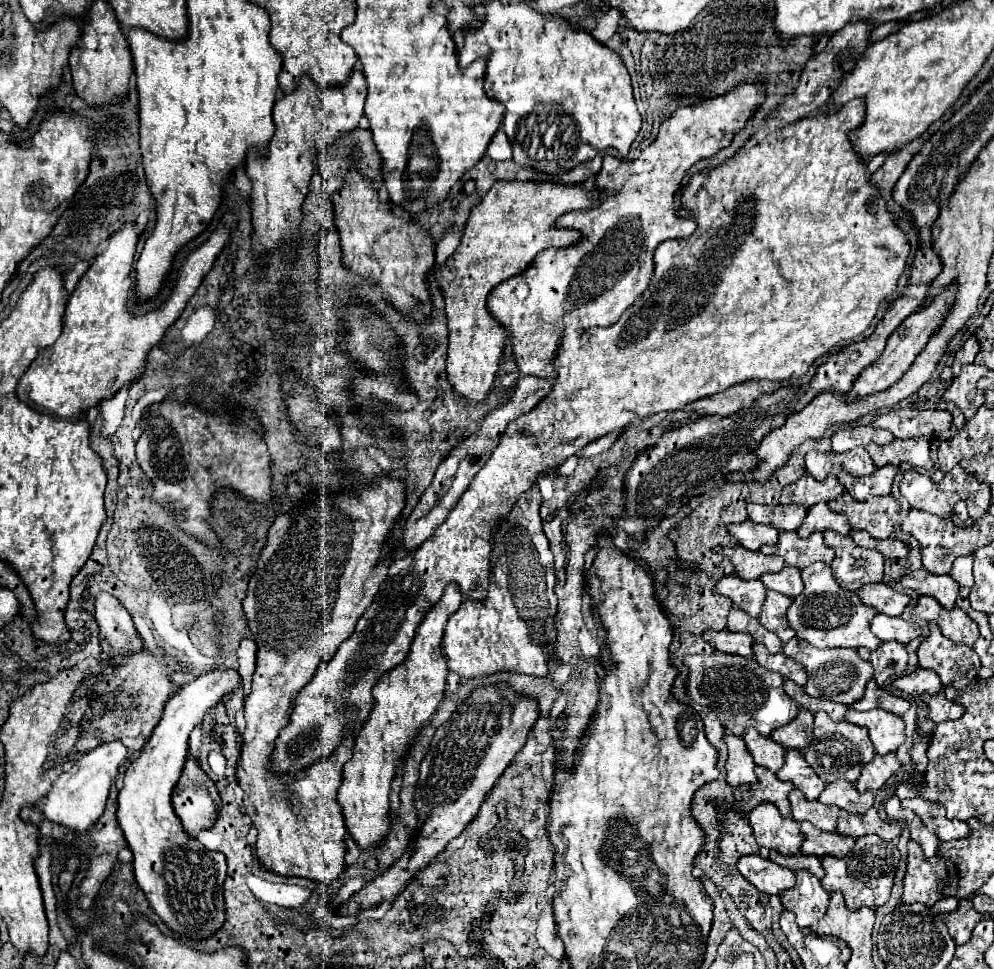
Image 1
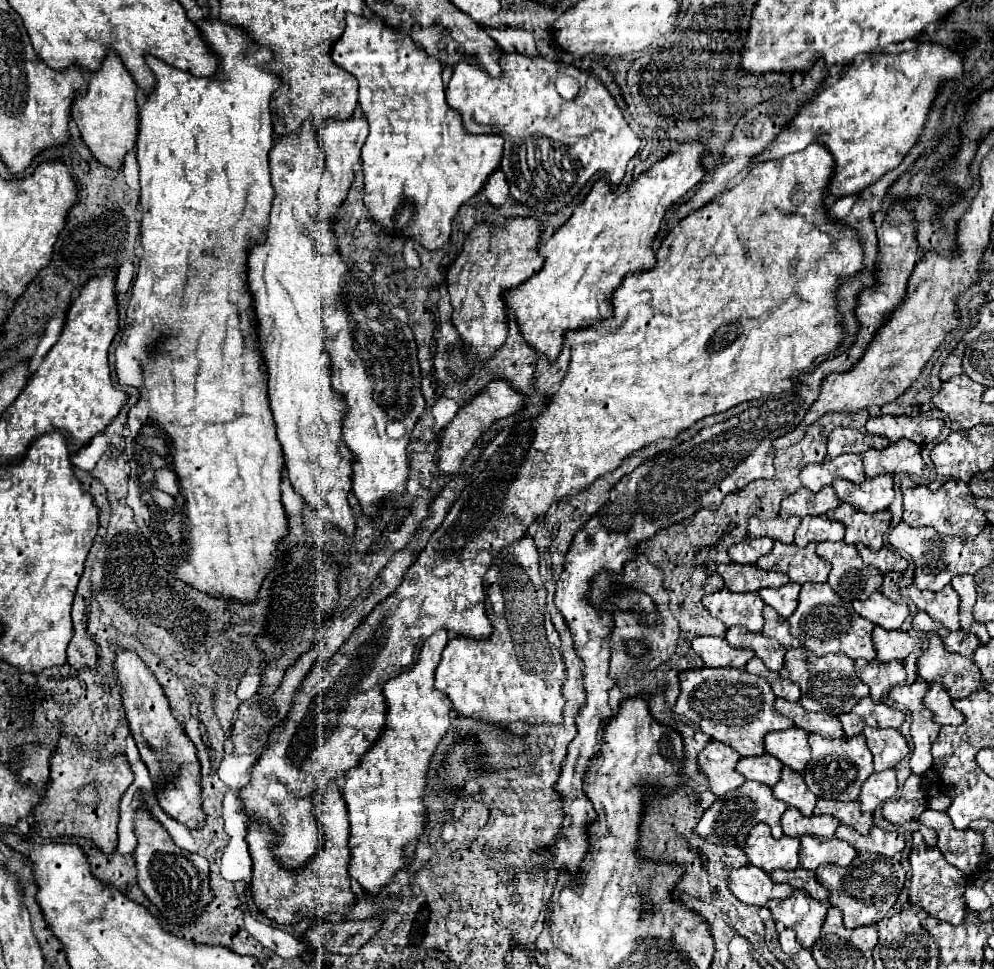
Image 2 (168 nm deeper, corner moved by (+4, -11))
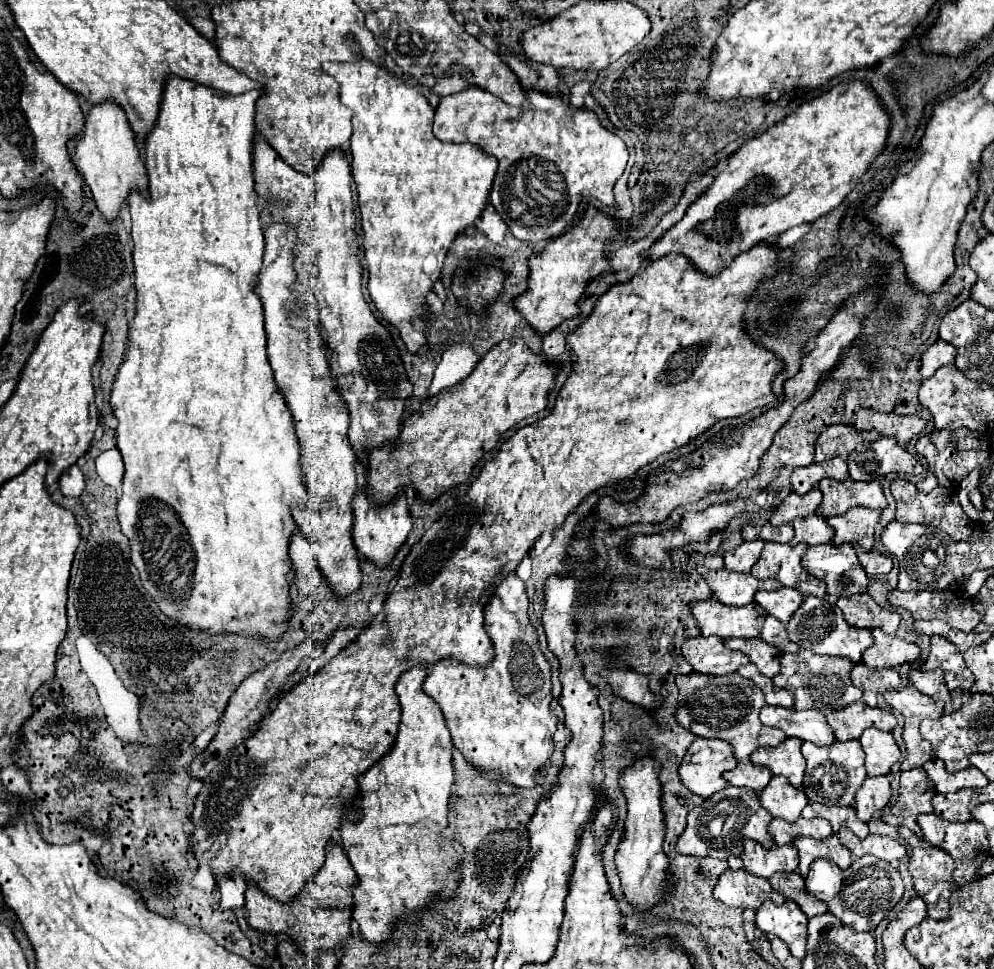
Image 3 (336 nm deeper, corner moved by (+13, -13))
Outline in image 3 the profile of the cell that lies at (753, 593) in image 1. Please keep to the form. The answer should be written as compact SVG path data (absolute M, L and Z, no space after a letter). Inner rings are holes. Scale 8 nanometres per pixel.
M708 599L694 601L690 611L704 637L718 635L722 639L760 637L760 629L764 627L766 619L766 611L758 603L732 609L730 605L720 605L718 601Z

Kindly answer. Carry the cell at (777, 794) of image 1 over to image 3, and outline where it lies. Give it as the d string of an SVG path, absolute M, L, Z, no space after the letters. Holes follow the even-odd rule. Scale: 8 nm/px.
M726 787L712 797L708 797L702 805L694 807L686 817L688 825L678 839L676 849L682 855L698 855L698 857L714 857L728 859L738 857L744 851L744 839L754 839L762 847L774 847L774 839L768 835L768 823L772 815L758 803L758 795L750 789Z

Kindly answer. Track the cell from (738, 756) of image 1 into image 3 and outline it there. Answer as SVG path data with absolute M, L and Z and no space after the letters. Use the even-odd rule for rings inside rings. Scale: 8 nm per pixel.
M698 737L688 747L688 751L684 755L684 761L682 761L678 771L680 771L682 783L692 793L698 793L700 797L706 799L706 797L710 797L716 791L726 787L726 781L724 781L722 773L728 771L728 769L734 769L736 765L738 765L738 759L734 757L734 749L732 749L732 745L728 745L728 741L722 741L722 739L700 739Z

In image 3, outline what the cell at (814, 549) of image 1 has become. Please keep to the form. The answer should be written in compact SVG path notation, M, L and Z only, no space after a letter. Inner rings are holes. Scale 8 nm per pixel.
M766 543L758 563L752 567L752 575L756 579L776 579L784 587L798 589L804 595L824 597L826 595L824 581L812 577L800 563L804 551L806 551L804 543L796 547L782 543Z

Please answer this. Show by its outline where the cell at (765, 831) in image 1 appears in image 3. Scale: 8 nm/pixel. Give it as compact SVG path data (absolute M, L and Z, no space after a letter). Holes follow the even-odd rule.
M744 841L744 853L740 855L740 859L744 861L744 869L764 879L780 871L796 871L798 865L796 849L792 845L774 845L772 849L764 849L756 841Z

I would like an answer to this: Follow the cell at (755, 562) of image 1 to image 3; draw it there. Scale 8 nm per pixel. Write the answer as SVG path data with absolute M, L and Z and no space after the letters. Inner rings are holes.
M728 569L710 571L706 581L712 589L712 597L716 601L720 601L724 605L732 605L732 607L744 607L744 605L752 603L756 591L760 591L760 589L776 591L778 587L782 587L778 581L772 581L772 579L760 581L760 579L752 577L750 573L734 573Z

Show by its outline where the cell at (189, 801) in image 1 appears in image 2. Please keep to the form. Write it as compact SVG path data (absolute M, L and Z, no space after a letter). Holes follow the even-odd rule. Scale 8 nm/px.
M115 647L113 651L115 651L113 669L115 669L117 687L121 691L121 705L127 713L129 731L133 739L137 741L141 759L145 761L151 775L157 775L157 761L159 763L161 759L169 761L169 783L165 783L165 787L157 795L159 805L171 819L183 823L189 829L199 829L205 825L207 815L201 805L203 789L199 783L201 775L199 775L199 759L197 759L195 745L189 741L181 725L171 715L169 703L167 703L167 697L163 695L161 685L157 683L151 669L137 655L137 651L125 649L125 647Z

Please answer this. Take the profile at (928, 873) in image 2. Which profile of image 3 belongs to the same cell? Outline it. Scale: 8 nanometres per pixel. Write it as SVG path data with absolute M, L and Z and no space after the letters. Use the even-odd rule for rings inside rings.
M898 827L898 831L902 831L902 835L904 835L904 839L906 839L908 847L910 847L910 865L908 865L908 869L910 869L910 875L912 875L912 879L914 879L914 889L916 889L918 895L926 901L926 905L928 905L928 915L930 915L930 917L944 919L944 917L948 915L948 909L950 909L950 907L948 907L948 905L950 905L948 899L950 899L952 891L958 887L958 885L952 881L952 871L956 869L952 857L950 857L946 851L942 851L942 849L930 845L928 841L918 839L918 837L916 837L910 829L906 829L906 827Z

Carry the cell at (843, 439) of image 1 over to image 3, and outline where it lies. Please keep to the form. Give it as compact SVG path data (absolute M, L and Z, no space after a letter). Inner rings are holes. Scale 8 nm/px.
M830 425L816 439L816 461L828 461L832 457L848 457L861 441L874 442L881 436L878 432L856 431L854 425Z

